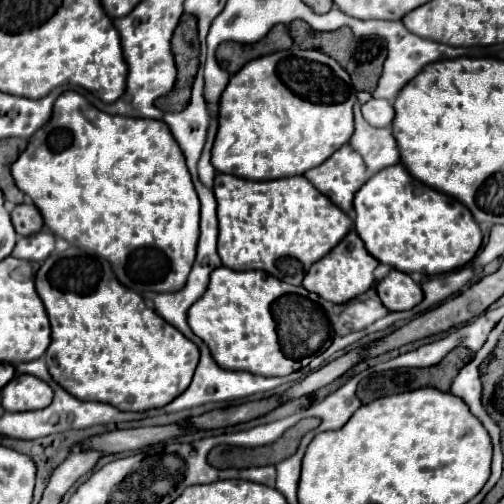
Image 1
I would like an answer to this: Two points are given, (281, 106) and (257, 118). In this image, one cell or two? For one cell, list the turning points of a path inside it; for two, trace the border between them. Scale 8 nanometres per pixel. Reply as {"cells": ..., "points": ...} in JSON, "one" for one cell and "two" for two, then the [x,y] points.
{"cells":"one","points":[[278,121]]}

